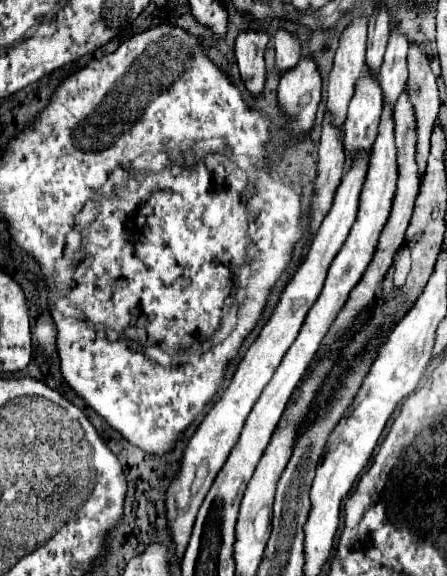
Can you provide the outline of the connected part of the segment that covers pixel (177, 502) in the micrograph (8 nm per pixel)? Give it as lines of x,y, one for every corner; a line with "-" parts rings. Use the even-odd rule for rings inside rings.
356,152
354,156
350,156
350,166
346,168
346,172
342,176
342,182
340,182
340,186
336,190
336,196
334,196
330,212
326,214
318,234
314,236
314,240
310,244
306,260
302,262
302,266
294,274
292,282
286,286
274,316
268,320
268,324
260,332
258,340
246,352
246,356
240,362
240,366
238,366
230,386
224,390
224,394
214,404
214,408
206,414
204,422
198,426
196,434
190,438
190,442
188,442
188,446
184,450
184,460
182,460
180,472
174,478
174,482
170,484
168,494
166,494
166,514
168,514
168,522
170,522
170,530
172,530
174,542
178,544
178,554
180,556
184,554
186,544
190,540
198,508
202,506
206,492
210,490
216,474
220,472
220,468
224,466
230,450
234,448
234,444
236,444
236,440
238,440
238,436
242,432
244,420
250,414
250,408
256,404
258,396
262,394
262,388
270,382
270,378
274,376
274,372
276,372
278,364
282,362
284,354
288,352
288,348
296,340
296,336
300,332
300,326
302,326
310,306
320,296
320,290
322,290
324,280
326,280
328,266
332,264
334,256
342,248
344,240
348,238
348,232
350,232
350,228
352,228
352,224
356,220
358,198
360,198
360,190
362,190
364,178
368,174
368,164
370,164
370,152

